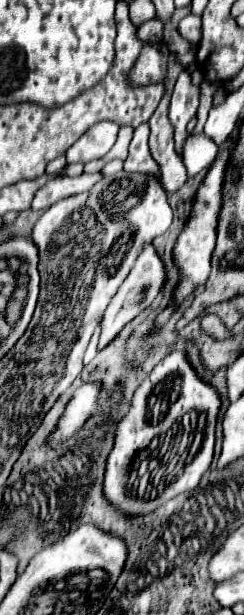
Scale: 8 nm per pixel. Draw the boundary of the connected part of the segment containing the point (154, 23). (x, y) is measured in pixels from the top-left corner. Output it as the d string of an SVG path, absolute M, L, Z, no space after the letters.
M149 20L137 27L137 37L145 43L162 41L163 25L159 20Z

